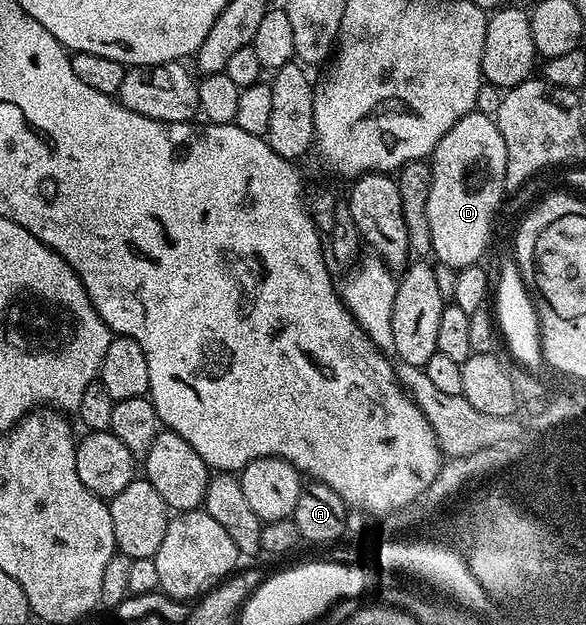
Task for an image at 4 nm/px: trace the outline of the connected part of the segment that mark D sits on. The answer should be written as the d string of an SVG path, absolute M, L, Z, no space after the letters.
M471 112L456 120L448 132L436 144L429 159L432 172L432 188L428 192L428 228L432 228L433 257L441 265L454 270L481 263L482 253L490 242L490 229L494 226L494 213L502 202L506 185L506 165L508 152L504 148L504 136L500 136L497 121L489 114Z

